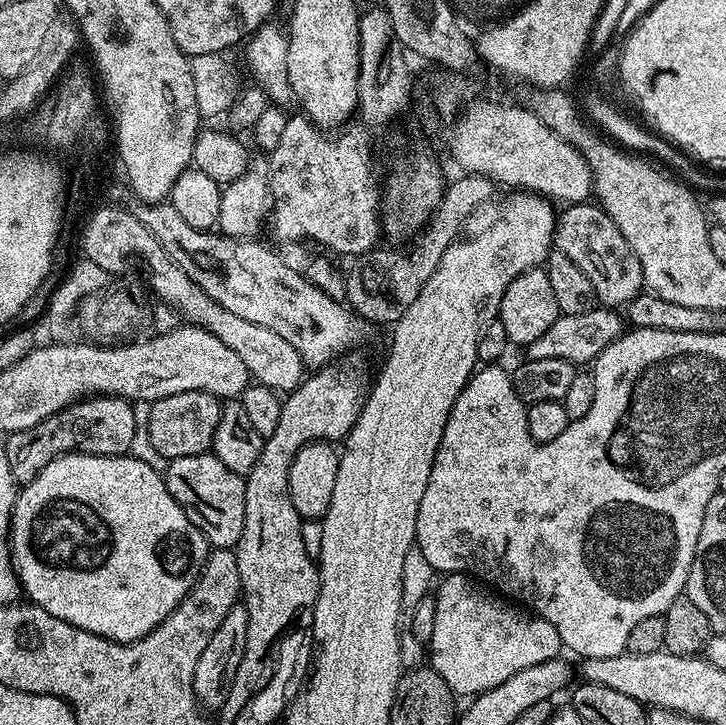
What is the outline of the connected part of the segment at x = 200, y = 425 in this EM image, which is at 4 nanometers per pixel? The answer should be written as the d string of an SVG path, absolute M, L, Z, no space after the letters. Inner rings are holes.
M190 390L182 394L170 394L161 400L151 401L148 412L148 444L164 456L165 461L186 458L190 454L209 451L214 438L216 423L220 420L222 401L209 392Z

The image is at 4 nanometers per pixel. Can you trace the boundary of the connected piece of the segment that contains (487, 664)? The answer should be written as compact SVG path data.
M448 574L441 580L444 581L441 584L439 581L434 592L436 605L430 666L457 697L475 698L506 682L506 678L514 678L518 670L538 666L561 655L558 630L554 630L546 618L493 594L467 574Z

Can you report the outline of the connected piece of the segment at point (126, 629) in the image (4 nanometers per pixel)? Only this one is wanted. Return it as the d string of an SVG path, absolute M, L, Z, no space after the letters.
M69 452L63 456L52 456L45 463L44 469L17 491L16 501L12 507L12 530L10 533L12 545L12 568L20 579L23 595L37 608L46 610L46 614L54 614L54 618L62 618L62 622L70 622L70 626L78 626L90 634L98 634L107 640L119 644L129 644L141 640L150 630L154 630L176 607L182 598L194 586L194 582L204 569L204 561L208 558L210 545L208 539L201 534L198 526L186 518L182 506L170 494L164 477L155 472L144 460L139 460L136 454L123 456L90 456L87 452Z

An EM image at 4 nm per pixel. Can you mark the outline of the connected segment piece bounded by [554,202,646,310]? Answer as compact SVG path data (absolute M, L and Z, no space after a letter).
M599 203L569 204L563 210L565 212L561 211L556 221L555 251L566 254L570 262L575 262L586 273L601 305L616 310L645 291L642 262L638 262L638 254L630 250L630 242L622 238L622 230L614 226Z

